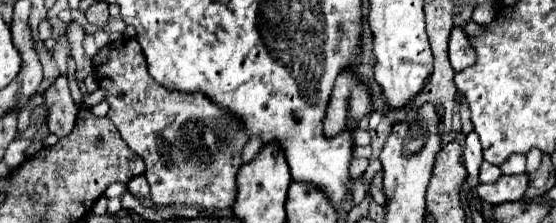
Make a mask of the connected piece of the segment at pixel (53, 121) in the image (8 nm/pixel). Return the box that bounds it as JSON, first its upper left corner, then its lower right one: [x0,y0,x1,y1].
[43,76,79,138]

